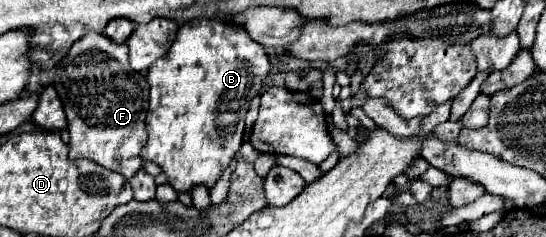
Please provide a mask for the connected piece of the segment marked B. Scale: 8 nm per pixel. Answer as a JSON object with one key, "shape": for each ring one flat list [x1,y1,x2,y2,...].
{"shape":[[216,18,184,22,170,50,148,68,148,142,142,158,160,164,178,192,190,192,198,184,212,188,242,144,246,112,268,74,266,48,254,44,244,28]]}

